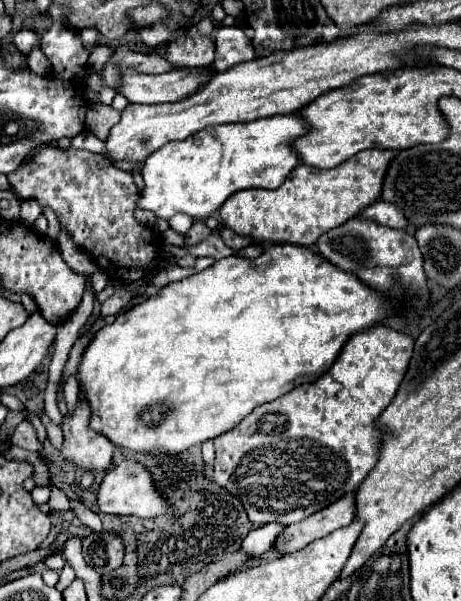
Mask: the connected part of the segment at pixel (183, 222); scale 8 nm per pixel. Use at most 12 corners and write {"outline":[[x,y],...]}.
{"outline":[[176,213],[170,227],[178,233],[188,233],[192,217],[186,213]]}

